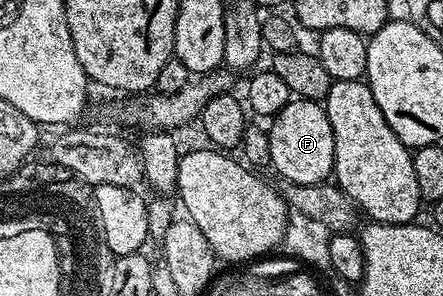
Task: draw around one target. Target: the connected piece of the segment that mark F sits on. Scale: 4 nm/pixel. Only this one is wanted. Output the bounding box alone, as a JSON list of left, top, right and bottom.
[267,98,336,184]

